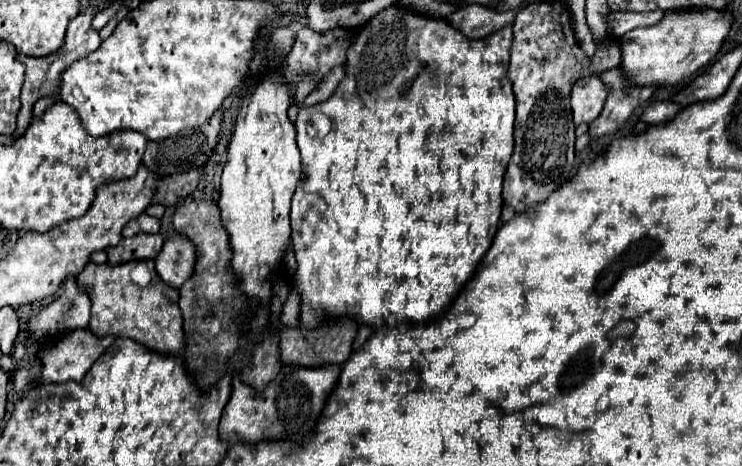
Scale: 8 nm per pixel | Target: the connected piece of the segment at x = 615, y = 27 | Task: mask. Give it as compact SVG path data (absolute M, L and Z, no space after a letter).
M613 12L609 18L609 34L617 36L617 34L625 34L633 28L641 28L641 26L655 26L657 22L661 22L663 12Z

